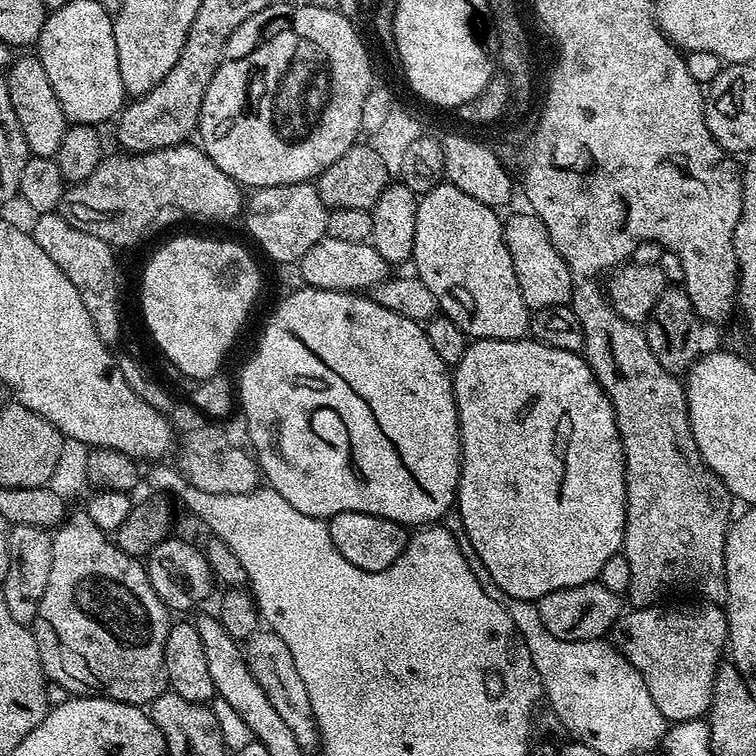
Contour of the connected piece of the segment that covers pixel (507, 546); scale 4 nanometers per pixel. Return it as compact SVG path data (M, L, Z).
M472 340L466 354L454 365L452 389L460 419L460 485L456 488L455 510L462 516L462 526L470 543L498 586L514 599L538 602L547 592L570 586L593 583L599 577L606 558L617 555L624 547L626 522L626 474L624 447L618 434L616 415L604 387L596 381L592 368L580 352L550 347L540 340Z

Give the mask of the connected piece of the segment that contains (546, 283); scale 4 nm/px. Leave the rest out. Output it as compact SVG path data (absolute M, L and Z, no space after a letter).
M523 210L517 216L504 220L504 241L510 250L510 262L514 262L514 274L518 278L518 290L522 290L522 302L530 310L539 310L567 305L572 299L572 275L562 262L562 254L554 250L550 234L544 223Z

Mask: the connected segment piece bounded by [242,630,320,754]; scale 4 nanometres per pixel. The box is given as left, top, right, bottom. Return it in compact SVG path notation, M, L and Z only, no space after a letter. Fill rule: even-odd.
M275 630L257 631L255 636L249 636L243 641L242 647L246 666L250 666L250 674L254 674L254 682L262 686L266 698L270 698L270 706L278 710L282 717L282 722L290 726L290 734L298 738L298 746L302 746L305 754L312 754L320 748L320 731L314 718L314 710L310 706L310 696L306 694L306 682L302 682L302 674L298 674L298 666L294 662L294 654L290 654L290 649L286 642L282 642Z

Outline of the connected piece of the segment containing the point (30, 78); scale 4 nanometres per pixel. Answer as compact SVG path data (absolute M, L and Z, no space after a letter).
M28 54L17 55L6 69L10 106L14 106L14 114L18 114L18 126L22 126L29 153L32 156L55 157L58 146L62 146L64 131L70 125L62 114L62 106L58 106L58 94L54 94L54 86L50 86L46 70L42 70L40 57L24 55Z

